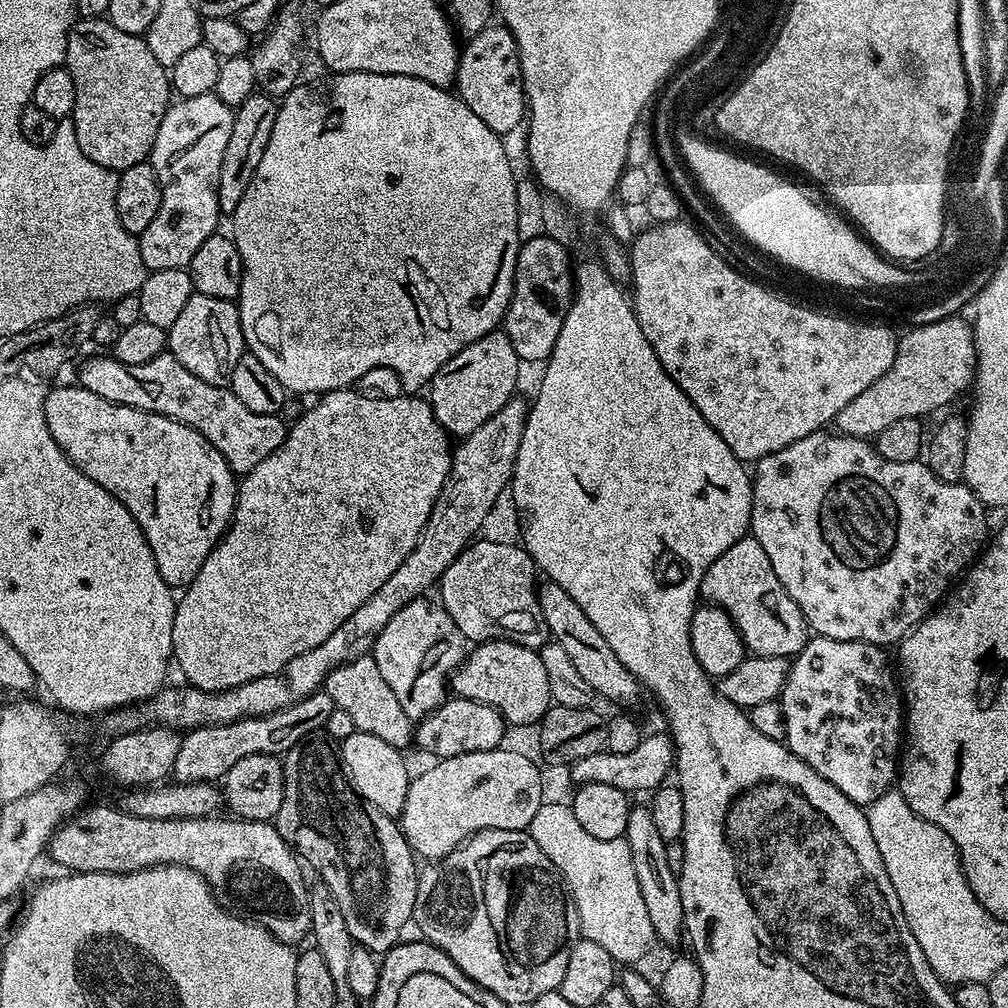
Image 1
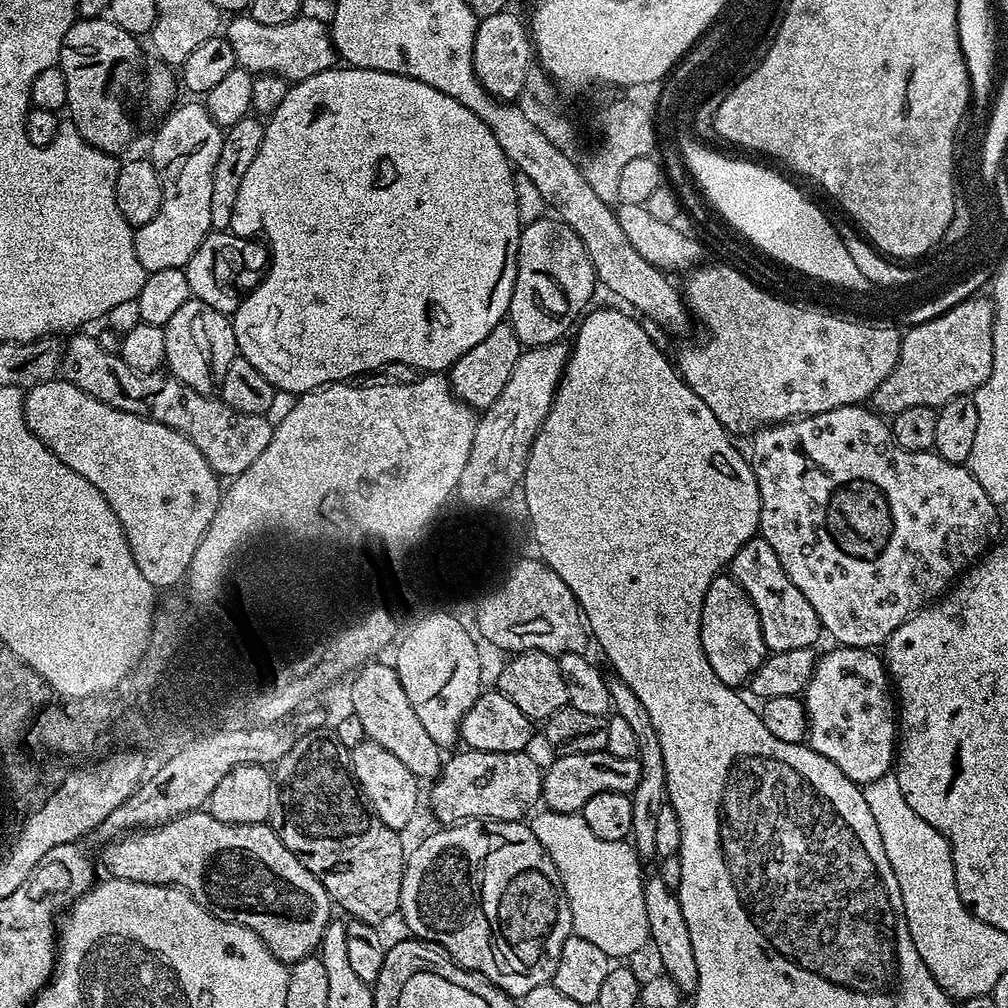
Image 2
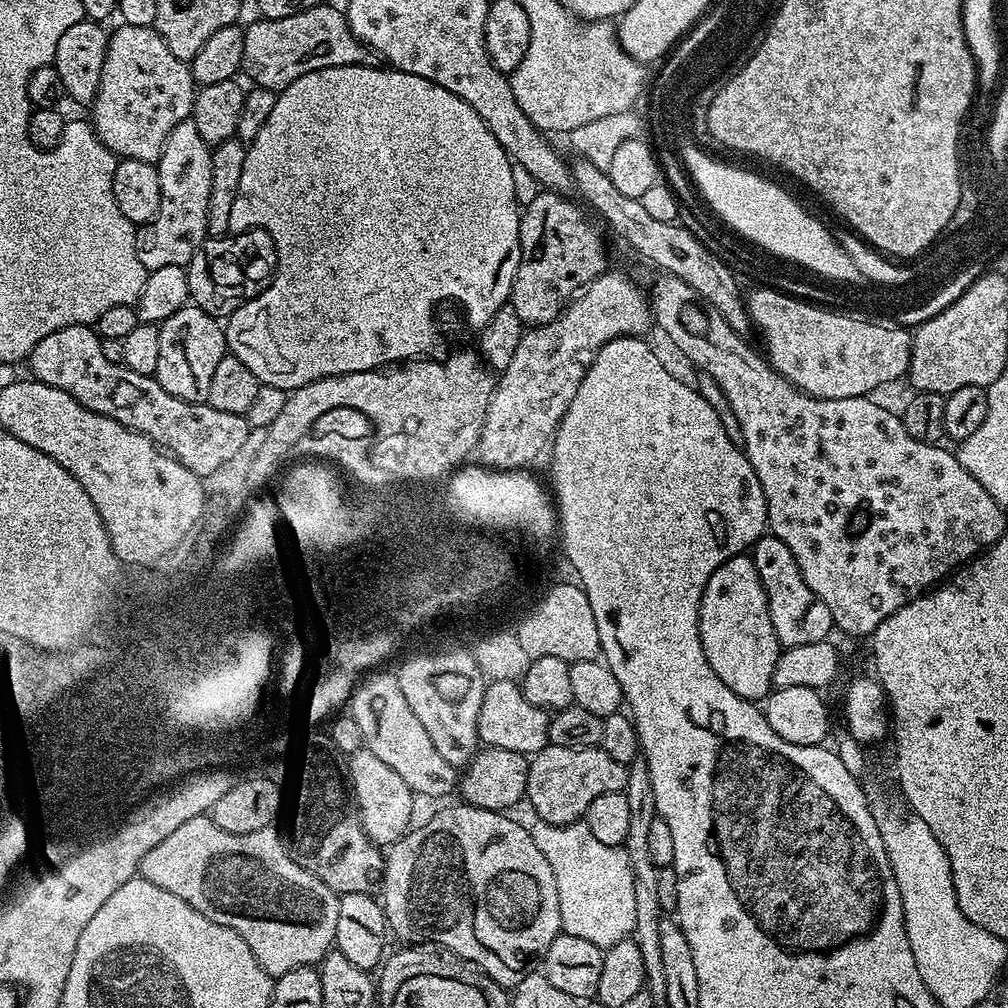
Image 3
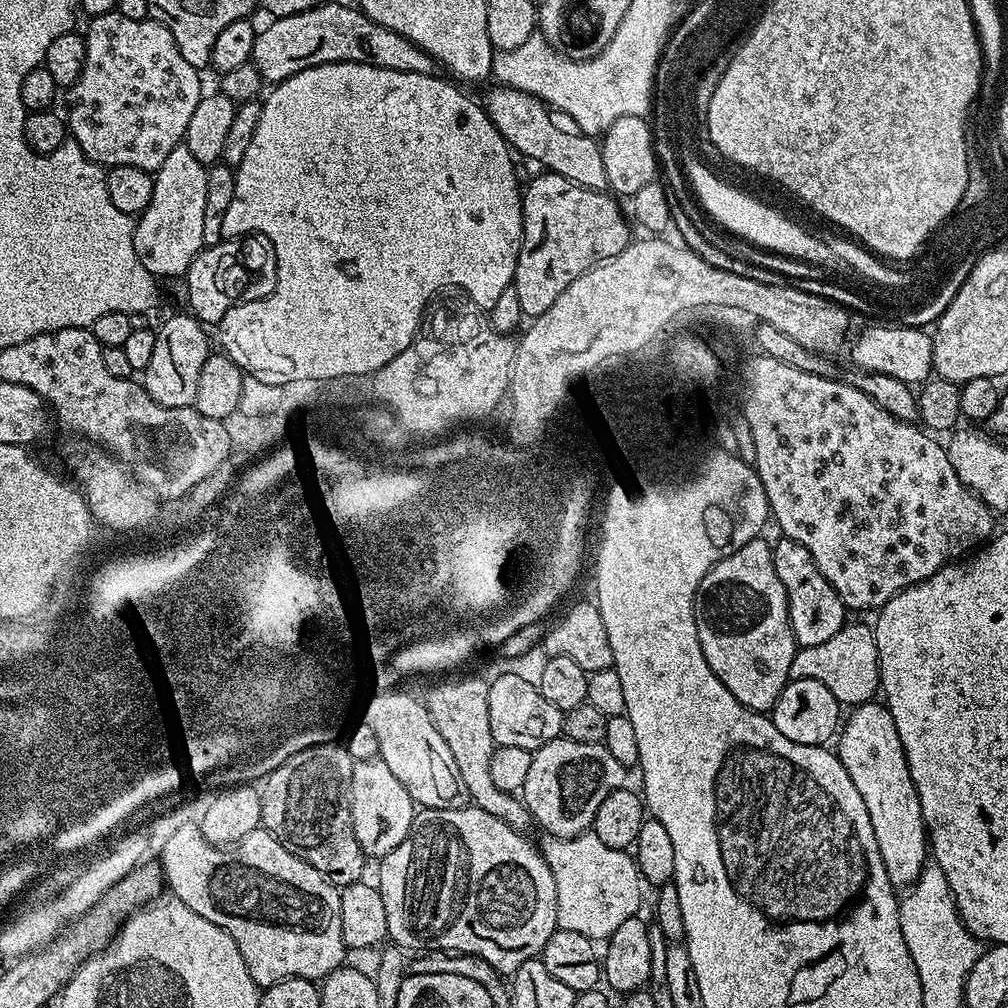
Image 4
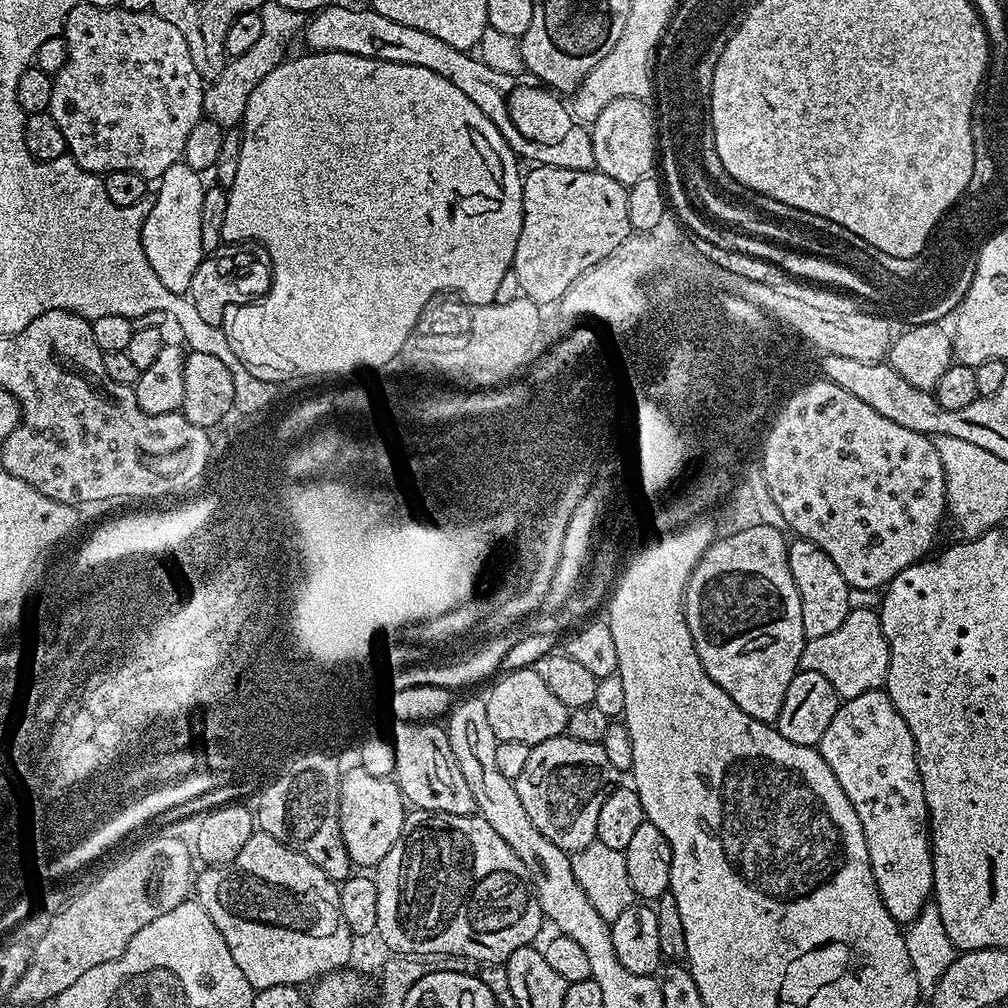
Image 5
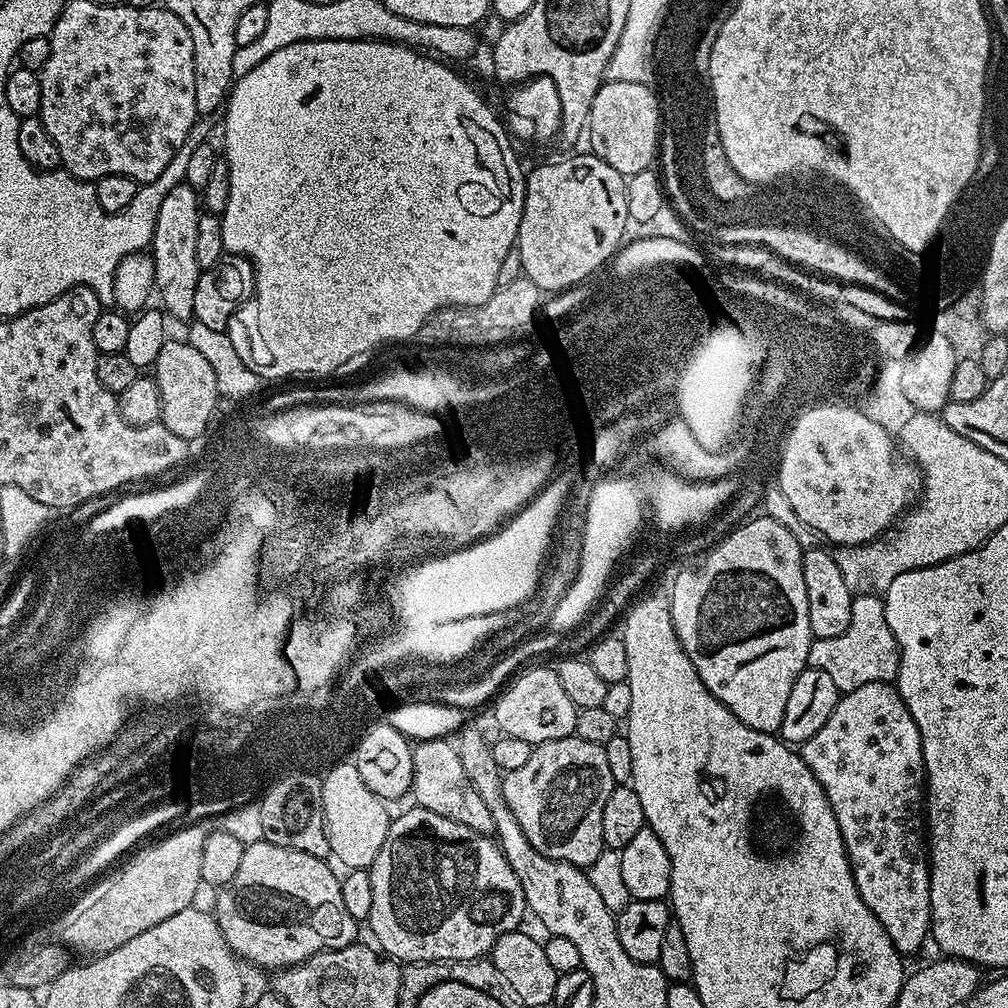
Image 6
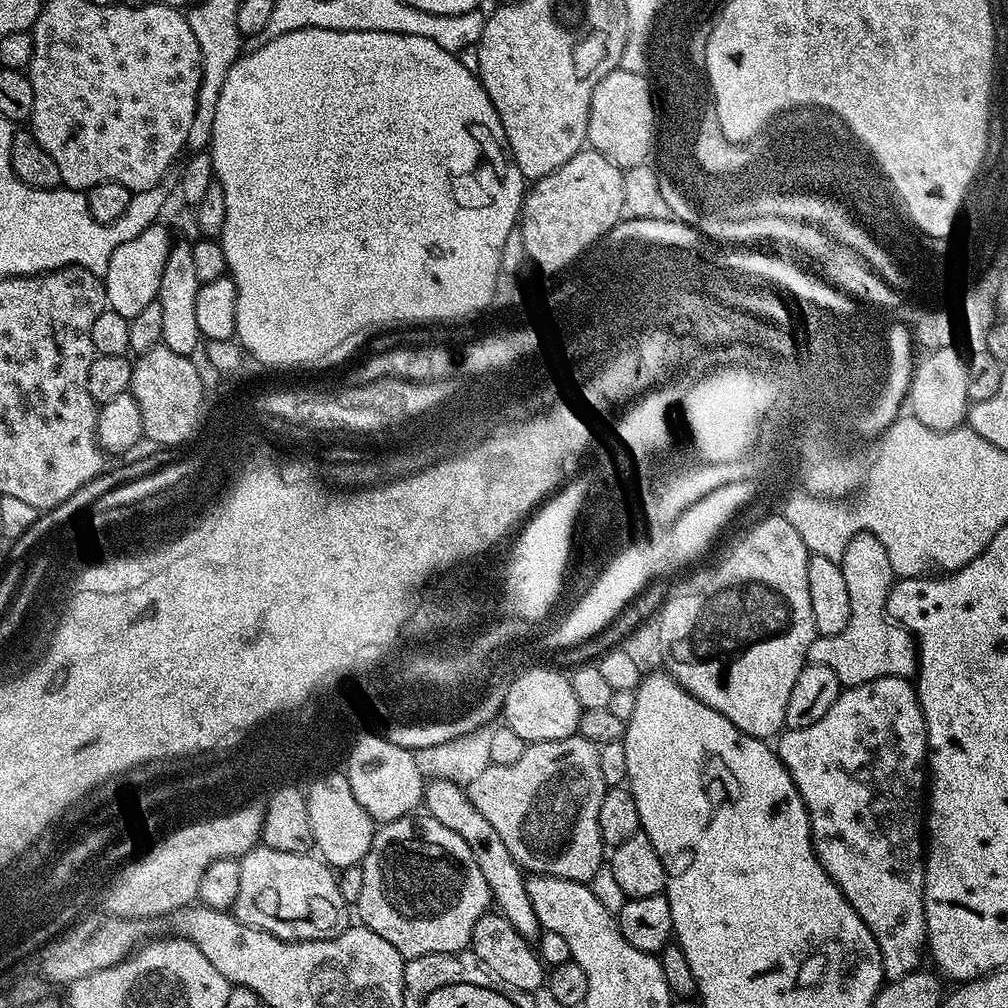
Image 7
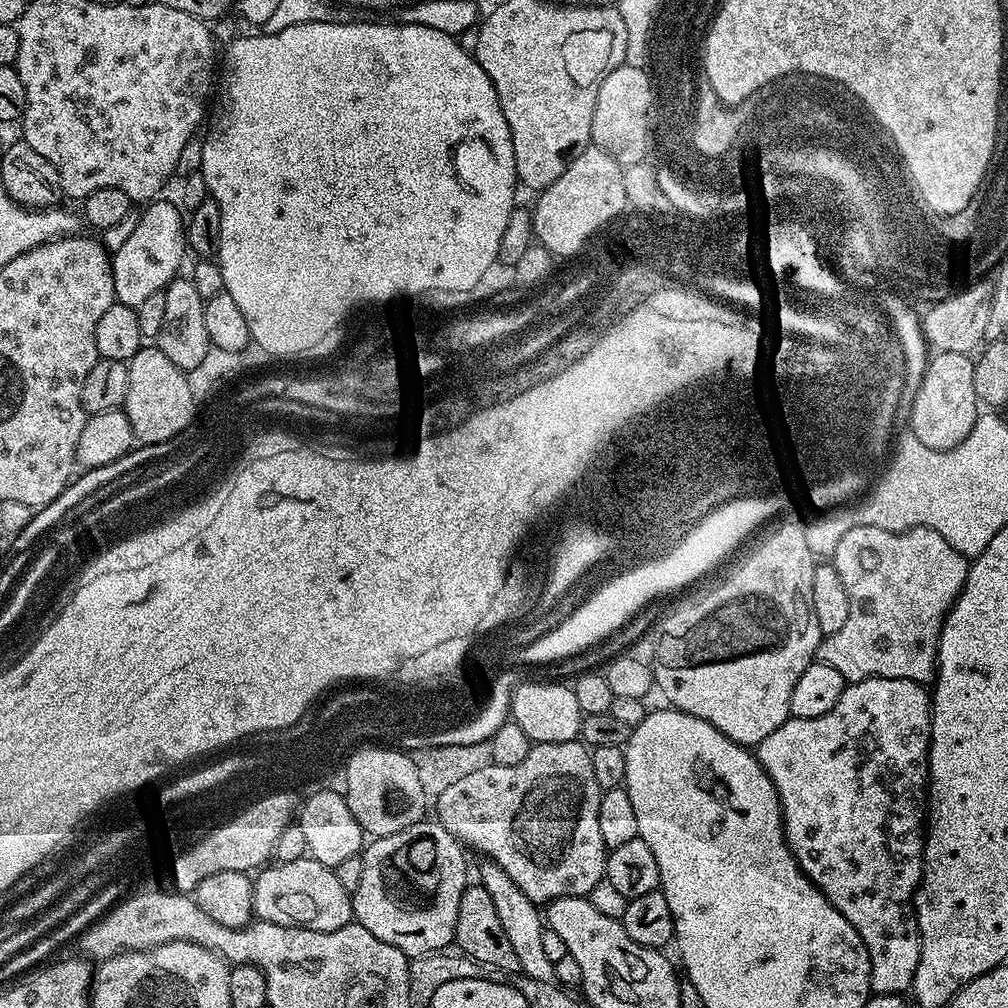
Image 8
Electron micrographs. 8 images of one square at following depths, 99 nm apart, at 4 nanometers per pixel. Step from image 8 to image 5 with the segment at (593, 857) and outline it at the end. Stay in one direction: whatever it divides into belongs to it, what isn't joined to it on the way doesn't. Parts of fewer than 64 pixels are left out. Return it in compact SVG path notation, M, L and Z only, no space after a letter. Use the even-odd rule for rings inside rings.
M561 734L531 745L526 766L522 766L522 774L514 783L536 829L563 852L575 854L596 840L598 810L602 810L602 802L606 802L616 779L617 770L610 766L610 758L606 758L600 744L578 742Z

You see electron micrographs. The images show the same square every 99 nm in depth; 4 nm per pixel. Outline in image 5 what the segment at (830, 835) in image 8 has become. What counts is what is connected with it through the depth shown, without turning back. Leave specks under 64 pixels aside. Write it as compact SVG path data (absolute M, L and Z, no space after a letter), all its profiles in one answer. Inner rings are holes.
M887 691L858 694L836 709L818 750L862 822L874 882L890 918L902 926L911 924L932 896L932 849L916 743L906 718L898 714Z

